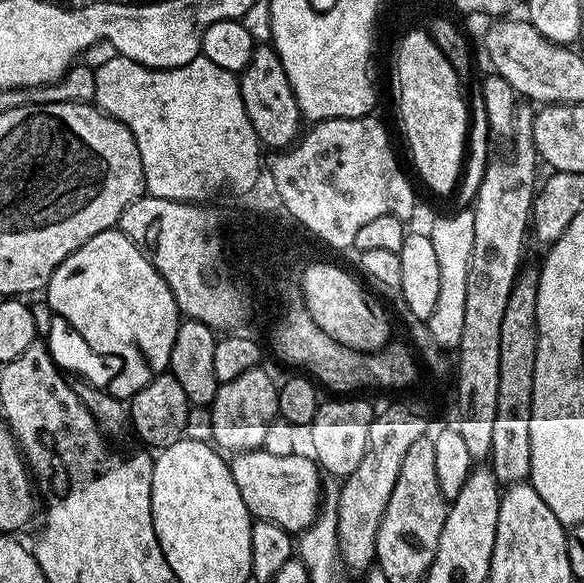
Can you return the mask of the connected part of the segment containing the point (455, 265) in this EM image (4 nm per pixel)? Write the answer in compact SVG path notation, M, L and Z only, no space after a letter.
M470 210L453 216L440 216L430 227L434 251L438 257L438 271L442 283L438 289L438 306L426 322L431 343L441 349L455 349L462 338L462 324L466 319L466 274L470 266L470 249L474 247L474 214Z

